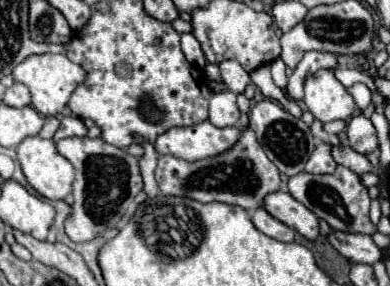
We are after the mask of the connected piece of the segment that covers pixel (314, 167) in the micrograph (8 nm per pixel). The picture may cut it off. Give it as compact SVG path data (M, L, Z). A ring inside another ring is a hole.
M319 144L319 146L315 148L315 152L311 154L305 170L307 170L309 174L333 174L335 168L337 168L337 164L335 164L335 160L331 158L329 146L327 146L327 144Z

